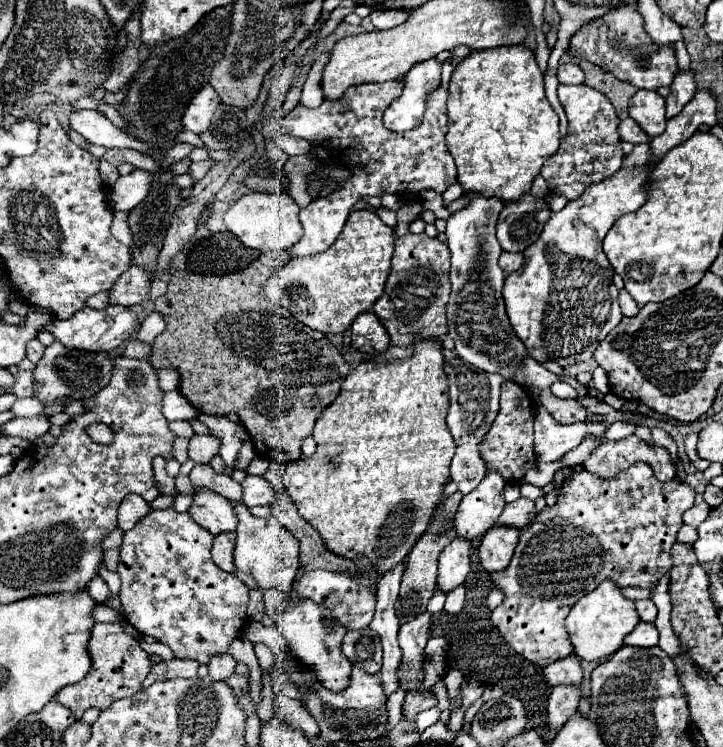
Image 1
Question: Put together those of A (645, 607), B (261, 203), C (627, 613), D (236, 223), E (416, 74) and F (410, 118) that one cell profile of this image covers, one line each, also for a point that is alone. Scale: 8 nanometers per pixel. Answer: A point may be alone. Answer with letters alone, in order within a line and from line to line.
A
B D
C
E F

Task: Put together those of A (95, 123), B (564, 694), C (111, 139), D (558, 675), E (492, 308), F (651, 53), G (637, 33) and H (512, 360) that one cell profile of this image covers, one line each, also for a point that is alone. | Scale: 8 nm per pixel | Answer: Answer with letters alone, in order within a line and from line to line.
A C
B
D
E H
F G

